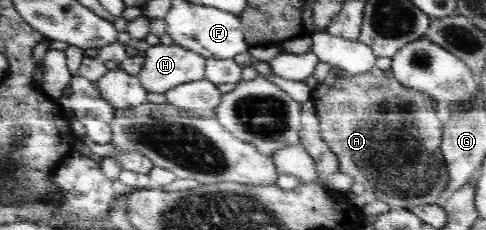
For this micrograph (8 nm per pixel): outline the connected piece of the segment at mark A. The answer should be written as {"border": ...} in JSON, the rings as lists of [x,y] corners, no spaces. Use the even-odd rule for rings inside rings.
{"border":[[[375,66],[371,71],[367,71],[367,73],[353,75],[339,67],[332,67],[330,73],[326,76],[323,82],[316,85],[311,91],[310,99],[311,102],[315,104],[315,111],[317,112],[320,124],[321,137],[327,142],[327,147],[331,149],[331,152],[335,154],[335,157],[339,158],[339,171],[341,173],[350,175],[355,182],[360,183],[368,192],[373,193],[373,191],[377,189],[377,193],[385,195],[385,203],[389,205],[390,209],[397,209],[400,207],[409,209],[409,207],[419,205],[442,203],[444,198],[442,194],[447,187],[447,181],[449,181],[447,164],[445,164],[445,158],[443,158],[443,154],[441,154],[444,123],[442,123],[437,117],[435,100],[431,99],[427,93],[419,93],[419,90],[403,86],[401,82],[395,79],[391,69],[389,69],[389,71],[381,71],[381,69],[378,69]]]}

